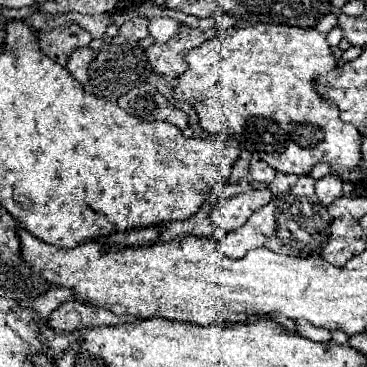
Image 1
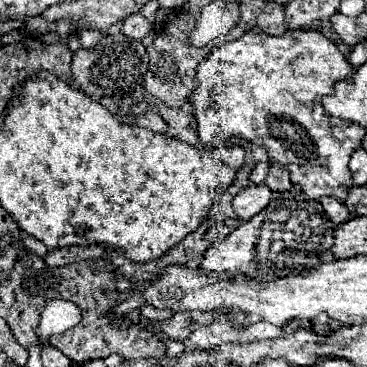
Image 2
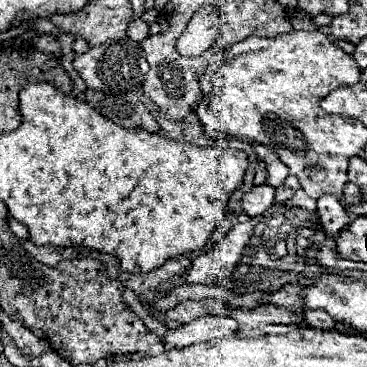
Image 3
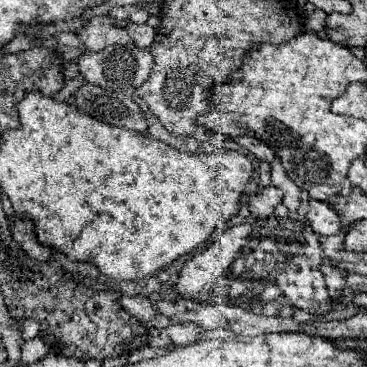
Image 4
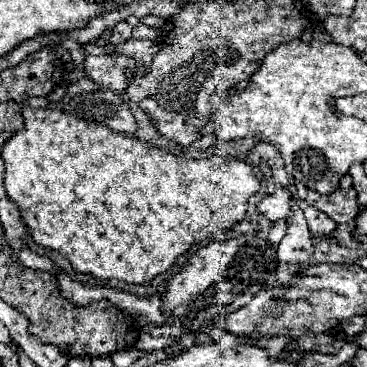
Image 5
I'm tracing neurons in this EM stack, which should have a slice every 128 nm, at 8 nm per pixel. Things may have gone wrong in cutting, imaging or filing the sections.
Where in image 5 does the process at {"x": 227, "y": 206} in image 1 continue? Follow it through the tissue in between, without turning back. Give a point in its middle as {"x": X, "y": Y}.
{"x": 275, "y": 206}

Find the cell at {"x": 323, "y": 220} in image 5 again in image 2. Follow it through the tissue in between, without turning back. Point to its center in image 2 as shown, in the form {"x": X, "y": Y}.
{"x": 336, "y": 209}

